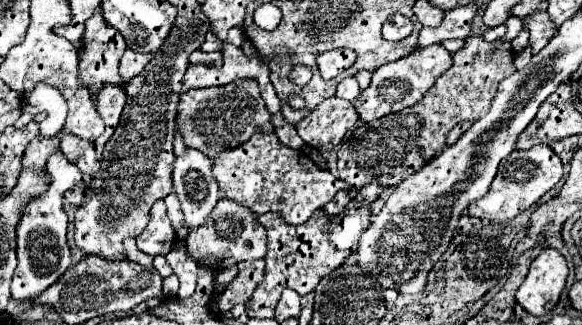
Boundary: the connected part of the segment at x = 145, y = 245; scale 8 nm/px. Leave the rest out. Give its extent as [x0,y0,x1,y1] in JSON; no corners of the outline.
[136,200,176,256]

